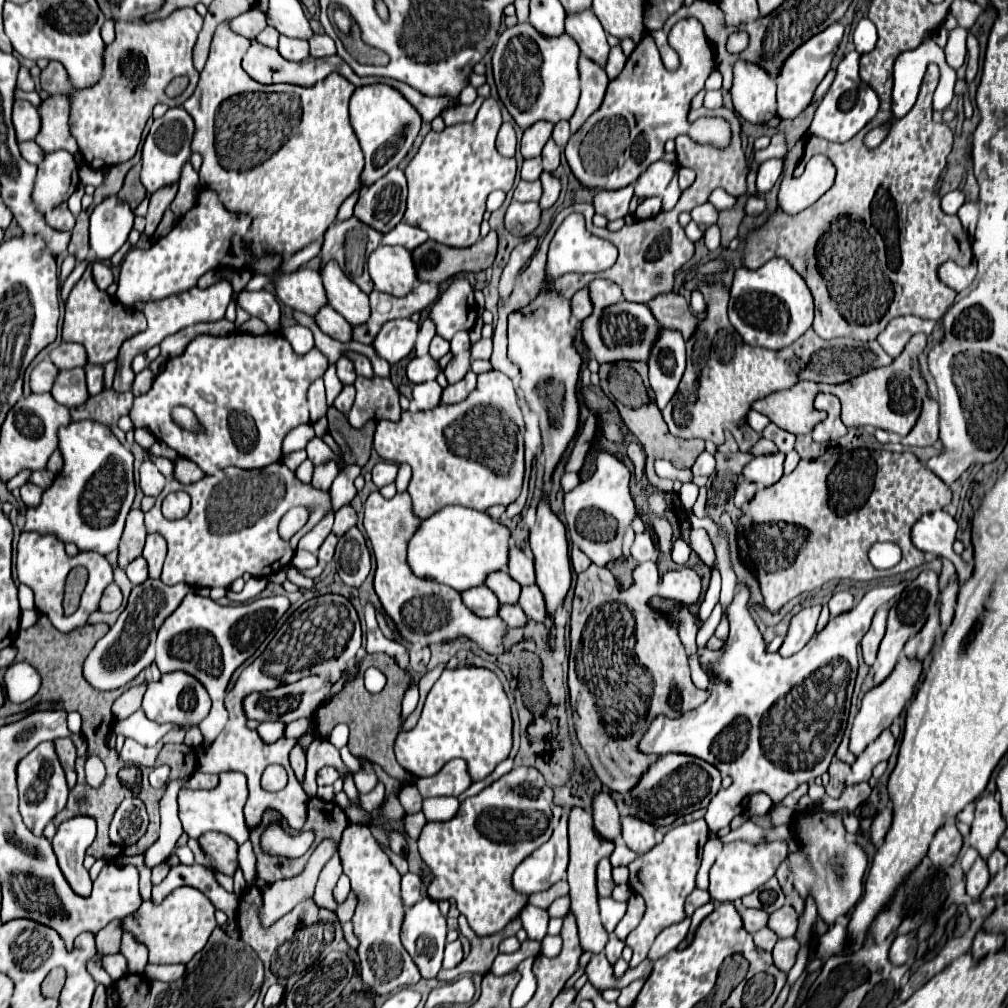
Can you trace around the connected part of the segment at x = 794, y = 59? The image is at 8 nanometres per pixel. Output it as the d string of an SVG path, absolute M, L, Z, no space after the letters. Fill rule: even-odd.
M834 23L826 31L814 35L814 39L810 39L806 45L798 47L798 51L794 51L794 55L790 55L790 59L786 61L786 67L782 67L782 75L776 79L776 83L778 83L778 117L780 119L796 119L808 109L816 87L820 85L820 81L824 79L824 75L830 69L832 57L842 41L842 35L844 35L844 25Z

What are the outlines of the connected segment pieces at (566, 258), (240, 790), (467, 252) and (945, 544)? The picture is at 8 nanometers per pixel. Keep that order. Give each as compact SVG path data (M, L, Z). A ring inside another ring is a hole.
M572 213L558 227L546 263L546 279L556 281L564 273L584 271L584 263L592 263L590 259L614 259L618 257L618 249L592 233L586 231L584 219L578 213Z
M226 771L220 773L220 783L208 792L201 790L180 791L178 795L178 807L180 807L180 821L184 831L198 839L200 835L208 831L220 831L230 835L238 845L242 845L248 839L248 827L244 825L244 805L248 801L248 785L246 777L238 771Z
M490 231L484 239L480 239L476 245L466 247L466 249L440 245L440 243L430 239L430 241L422 243L422 247L414 249L412 255L414 255L414 261L418 263L418 279L420 281L444 283L458 273L478 273L478 271L484 271L484 269L492 267L492 263L496 259L496 251L498 251L498 235L496 235L496 231Z
M946 511L922 515L912 527L912 541L920 551L946 557L958 565L962 559L952 549L954 539L956 539L956 521Z

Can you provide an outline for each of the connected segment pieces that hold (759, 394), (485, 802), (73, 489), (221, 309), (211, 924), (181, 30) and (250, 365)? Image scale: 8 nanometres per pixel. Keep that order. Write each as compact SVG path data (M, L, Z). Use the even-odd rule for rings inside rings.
M718 303L708 309L708 317L702 319L698 325L698 335L686 343L688 347L688 365L686 373L682 377L682 383L678 387L678 393L674 399L666 405L662 411L670 433L674 433L680 439L704 439L704 441L714 441L716 445L724 443L724 433L730 431L734 439L738 441L742 451L748 451L752 447L752 439L746 439L748 433L748 411L752 409L752 403L758 399L764 399L766 395L772 395L782 389L790 389L798 381L814 381L814 383L844 383L850 381L870 369L890 365L892 361L888 355L882 351L878 341L862 343L854 339L834 339L834 341L824 341L820 339L812 329L806 331L798 341L794 341L790 347L782 351L770 351L762 347L750 347L748 343L742 341L742 337L736 333L736 329L730 325L728 319L728 307L726 303Z
M514 767L472 797L472 807L462 807L454 819L426 823L426 831L418 839L418 849L434 875L428 887L430 897L434 901L456 899L458 911L480 937L502 931L528 903L528 895L512 887L512 873L534 849L550 839L552 807L554 791L544 775L536 767Z
M72 421L58 431L64 467L52 487L44 491L40 505L26 509L22 531L56 535L62 543L74 543L80 551L96 551L108 555L118 549L128 511L136 497L134 455L110 433L106 425L88 421ZM98 495L98 507L86 497Z
M224 277L220 279L218 283L206 287L206 289L198 289L194 287L194 291L186 291L182 295L172 295L170 299L164 299L162 303L142 303L142 307L136 307L138 311L142 311L148 319L148 329L130 337L122 347L120 347L120 353L118 353L118 371L116 371L116 379L114 379L114 389L116 391L130 391L132 389L132 383L134 383L134 377L136 373L132 371L132 359L138 355L138 353L146 353L150 347L154 345L160 345L162 339L166 337L166 333L176 333L188 325L194 325L194 323L200 323L200 321L218 321L224 317L226 313L226 307L230 305L232 301L232 295L234 295L234 289L232 289L232 283Z
M188 885L174 889L162 903L154 903L152 899L144 901L140 909L122 919L122 931L134 935L134 939L148 949L150 965L188 963L204 949L210 933L216 927L218 923L214 919L214 905L202 891Z
M178 9L170 17L150 23L116 23L116 39L106 45L102 53L102 77L92 87L76 89L64 65L60 61L50 61L40 75L42 89L50 95L68 95L70 133L74 135L86 165L104 169L132 159L140 145L142 129L148 117L152 117L154 105L166 103L168 107L178 107L194 93L198 71L192 67L192 47L202 29L202 21L204 19L196 9ZM180 75L190 79L190 89L186 89L178 99L170 99L166 95L166 87Z
M232 333L226 337L196 335L188 343L182 355L166 361L164 371L156 375L152 389L146 395L134 399L130 419L134 421L136 427L150 429L156 439L164 441L182 457L200 465L206 471L206 475L216 473L216 469L226 469L230 465L240 469L262 469L280 459L280 447L284 435L290 429L310 421L308 387L318 377L322 377L326 369L328 369L328 361L318 349L312 349L306 355L296 355L292 345L280 333L266 333L266 335ZM178 405L192 409L198 423L206 431L182 433L182 427L176 425L170 417L170 411Z

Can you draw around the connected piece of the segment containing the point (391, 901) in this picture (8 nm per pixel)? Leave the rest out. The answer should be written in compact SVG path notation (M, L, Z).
M348 825L342 833L338 857L344 873L352 881L352 891L358 899L356 913L352 917L354 935L358 937L358 957L362 983L374 991L374 995L388 995L400 987L412 987L420 981L418 969L408 951L400 943L402 925L402 899L400 899L400 873L392 865L390 857L382 851L370 833L368 825Z

